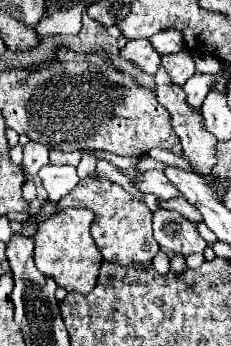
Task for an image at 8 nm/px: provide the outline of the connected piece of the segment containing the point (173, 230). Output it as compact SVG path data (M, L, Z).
M160 209L154 213L154 237L158 245L172 255L188 257L190 253L204 253L206 241L198 235L194 223L180 213Z

